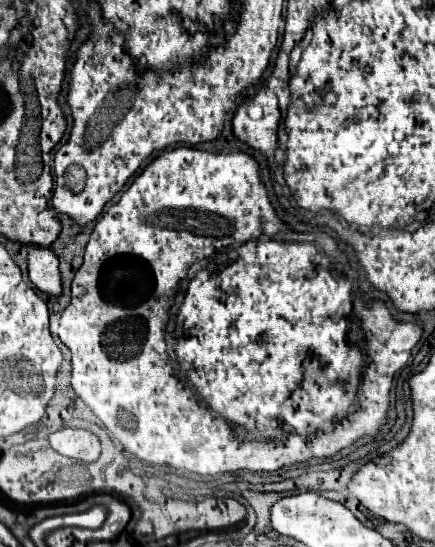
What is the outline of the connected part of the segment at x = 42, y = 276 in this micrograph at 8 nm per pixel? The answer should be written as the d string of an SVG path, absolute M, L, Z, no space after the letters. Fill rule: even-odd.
M32 246L28 250L28 276L30 282L48 294L58 296L62 292L60 272L58 272L58 256L52 248Z

